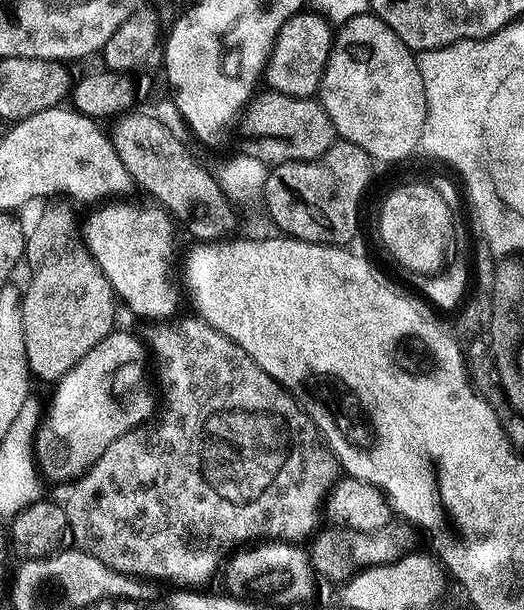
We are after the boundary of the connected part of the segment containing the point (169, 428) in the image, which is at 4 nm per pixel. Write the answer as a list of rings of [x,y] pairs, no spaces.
[[[193,316],[193,318],[182,318],[183,317],[179,320],[171,321],[169,324],[153,325],[156,327],[152,330],[152,348],[150,344],[150,350],[151,353],[153,350],[153,352],[156,353],[157,358],[160,360],[160,370],[164,373],[165,378],[164,388],[168,392],[168,403],[164,406],[164,415],[162,415],[161,418],[153,424],[153,426],[144,426],[141,430],[139,430],[139,428],[133,428],[129,430],[128,433],[123,434],[118,440],[114,440],[114,444],[110,444],[106,453],[104,453],[101,458],[97,459],[96,462],[87,469],[87,472],[83,476],[77,477],[75,481],[73,481],[77,482],[73,484],[72,491],[68,494],[68,499],[63,499],[62,505],[66,512],[66,516],[68,517],[67,533],[70,535],[70,538],[72,534],[73,540],[76,541],[73,543],[75,543],[79,549],[85,550],[90,556],[94,556],[98,560],[102,560],[102,564],[106,564],[112,570],[117,570],[120,574],[131,574],[137,578],[145,580],[157,580],[156,578],[189,578],[189,580],[192,581],[189,583],[200,584],[196,582],[206,581],[208,573],[215,568],[216,561],[220,558],[220,549],[222,549],[223,546],[230,545],[231,542],[240,542],[236,544],[244,544],[247,543],[244,542],[247,538],[256,538],[252,540],[302,540],[298,538],[306,537],[305,539],[307,539],[309,535],[317,529],[316,508],[319,502],[321,505],[325,494],[332,488],[334,479],[338,474],[338,466],[334,461],[332,454],[328,451],[328,447],[325,446],[324,439],[321,438],[320,433],[316,431],[316,425],[308,419],[308,413],[292,399],[292,395],[289,394],[288,391],[280,387],[280,385],[266,372],[262,372],[262,368],[258,368],[258,364],[254,364],[254,360],[250,356],[246,356],[246,352],[242,352],[242,348],[238,348],[238,344],[234,344],[234,340],[230,340],[222,332],[218,332],[213,328],[213,326],[209,326],[207,322],[199,320],[197,317]]]

